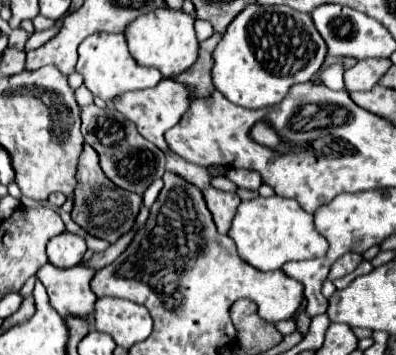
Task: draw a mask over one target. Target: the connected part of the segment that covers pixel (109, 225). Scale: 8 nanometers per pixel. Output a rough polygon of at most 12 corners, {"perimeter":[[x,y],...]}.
{"perimeter":[[84,146],[72,220],[110,244],[134,226],[142,196],[114,186]]}

